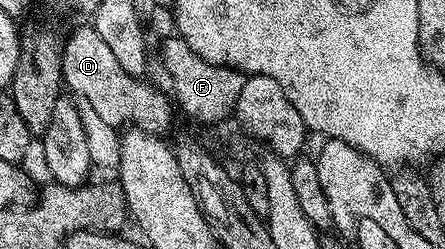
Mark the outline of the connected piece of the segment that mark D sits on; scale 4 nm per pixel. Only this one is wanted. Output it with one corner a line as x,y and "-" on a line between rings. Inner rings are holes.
87,23
80,25
83,25
80,29
73,30
71,34
68,32
63,42
63,85
71,88
70,92
75,97
89,99
105,123
144,129
146,133
156,135
166,134
171,125
172,98
154,89
147,79
126,73
95,28

